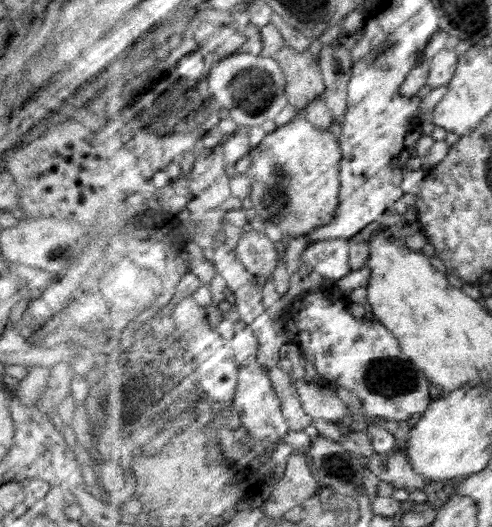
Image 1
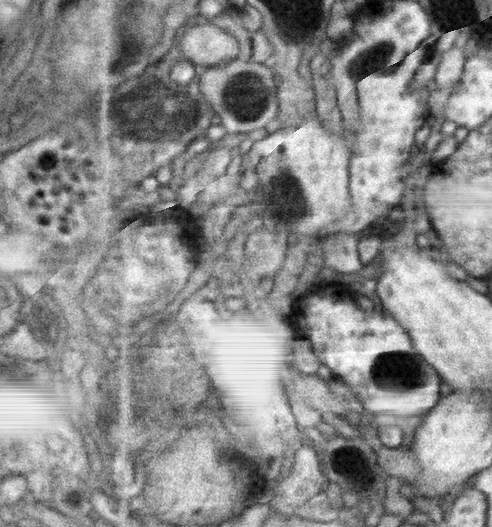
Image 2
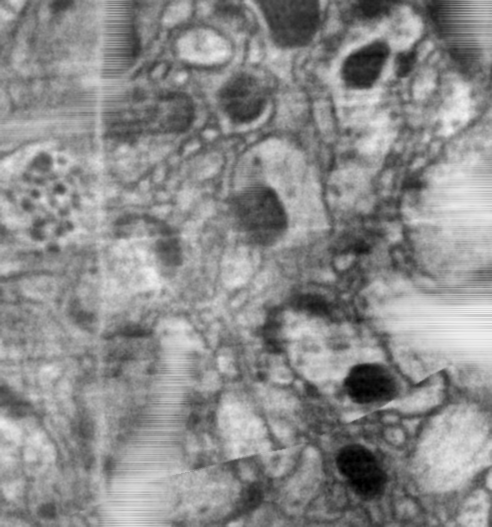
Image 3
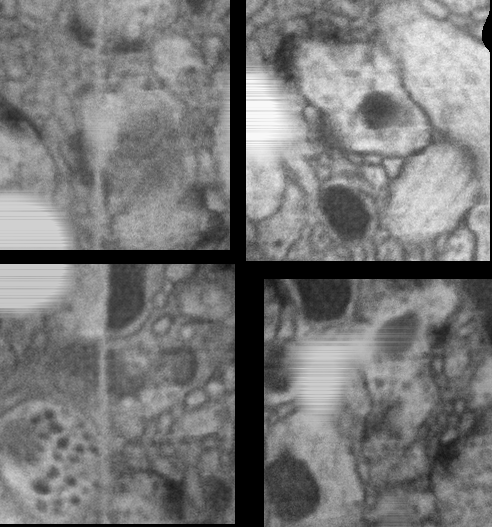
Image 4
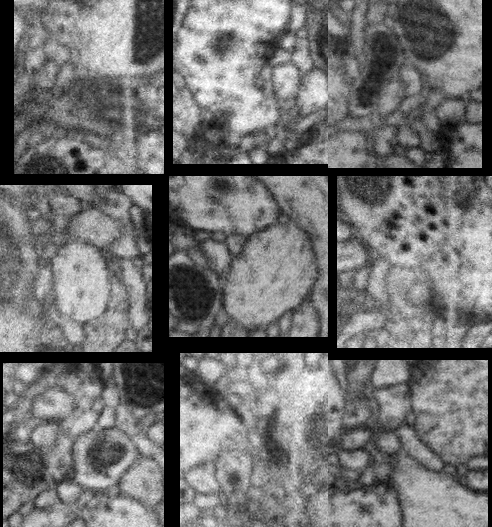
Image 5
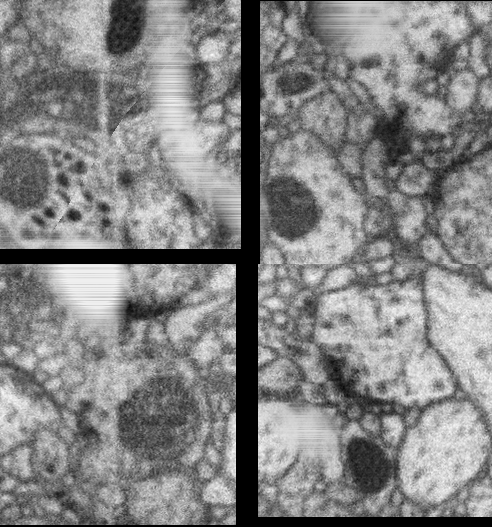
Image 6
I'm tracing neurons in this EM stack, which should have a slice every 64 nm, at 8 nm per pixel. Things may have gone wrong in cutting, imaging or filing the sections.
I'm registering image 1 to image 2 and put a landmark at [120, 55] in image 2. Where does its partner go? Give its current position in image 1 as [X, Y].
[130, 50]

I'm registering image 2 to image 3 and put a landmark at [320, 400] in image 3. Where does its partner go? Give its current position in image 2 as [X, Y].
[345, 388]

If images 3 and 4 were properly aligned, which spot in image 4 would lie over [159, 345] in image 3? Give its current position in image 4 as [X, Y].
[157, 60]

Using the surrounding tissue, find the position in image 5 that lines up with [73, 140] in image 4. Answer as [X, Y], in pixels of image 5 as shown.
[269, 420]

